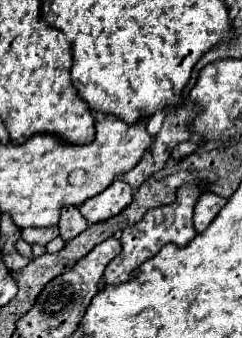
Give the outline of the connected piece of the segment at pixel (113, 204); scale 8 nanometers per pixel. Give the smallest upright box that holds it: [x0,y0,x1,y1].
[78,179,132,223]

